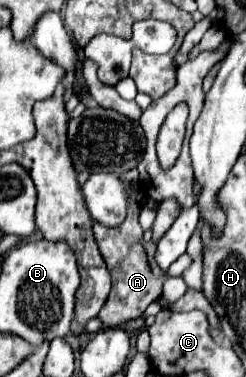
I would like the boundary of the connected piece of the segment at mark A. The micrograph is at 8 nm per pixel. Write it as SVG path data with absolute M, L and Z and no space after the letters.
M129 203L127 219L119 227L105 227L101 223L93 223L95 241L99 245L99 251L107 263L111 279L113 279L111 293L109 293L103 309L97 315L97 319L101 319L101 323L105 327L119 327L125 321L137 319L149 303L153 303L161 297L163 283L167 279L163 269L157 267L157 263L153 259L149 261L149 255L147 255L147 249L143 243L143 229L141 229L137 217L139 217L139 203Z

